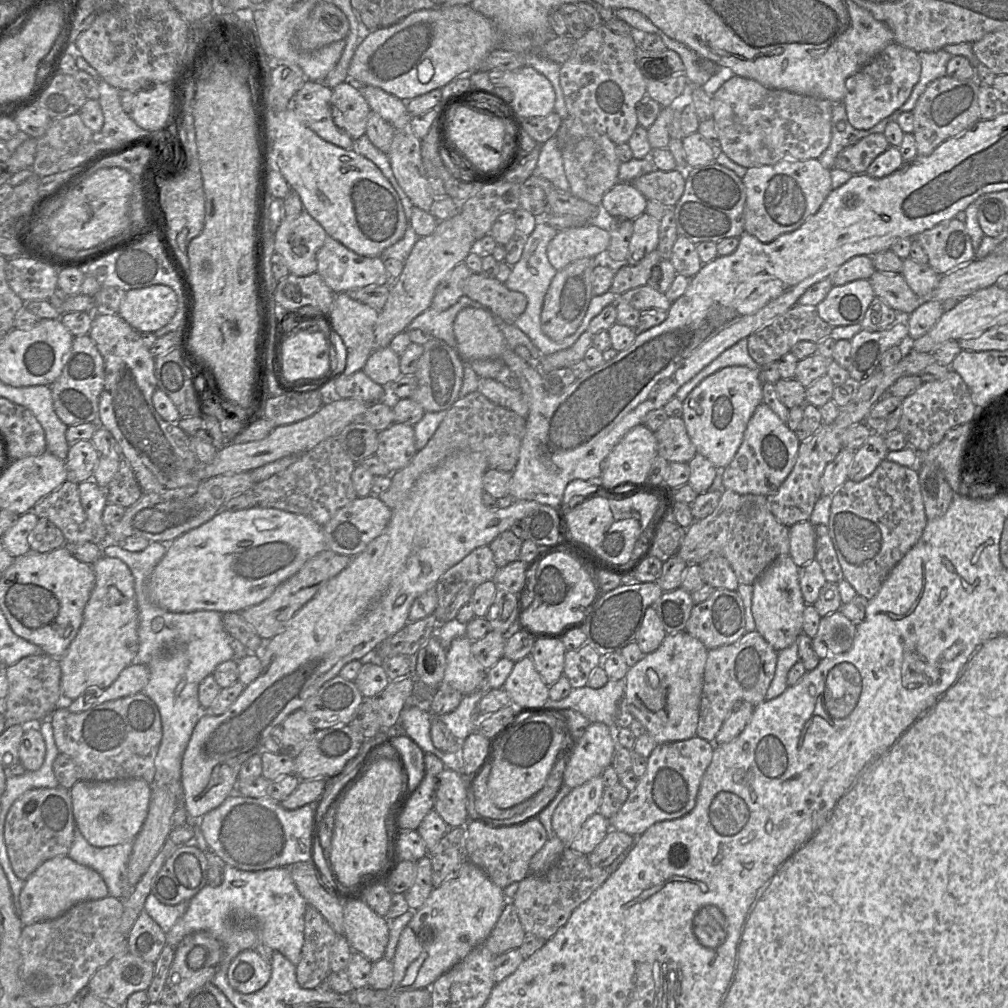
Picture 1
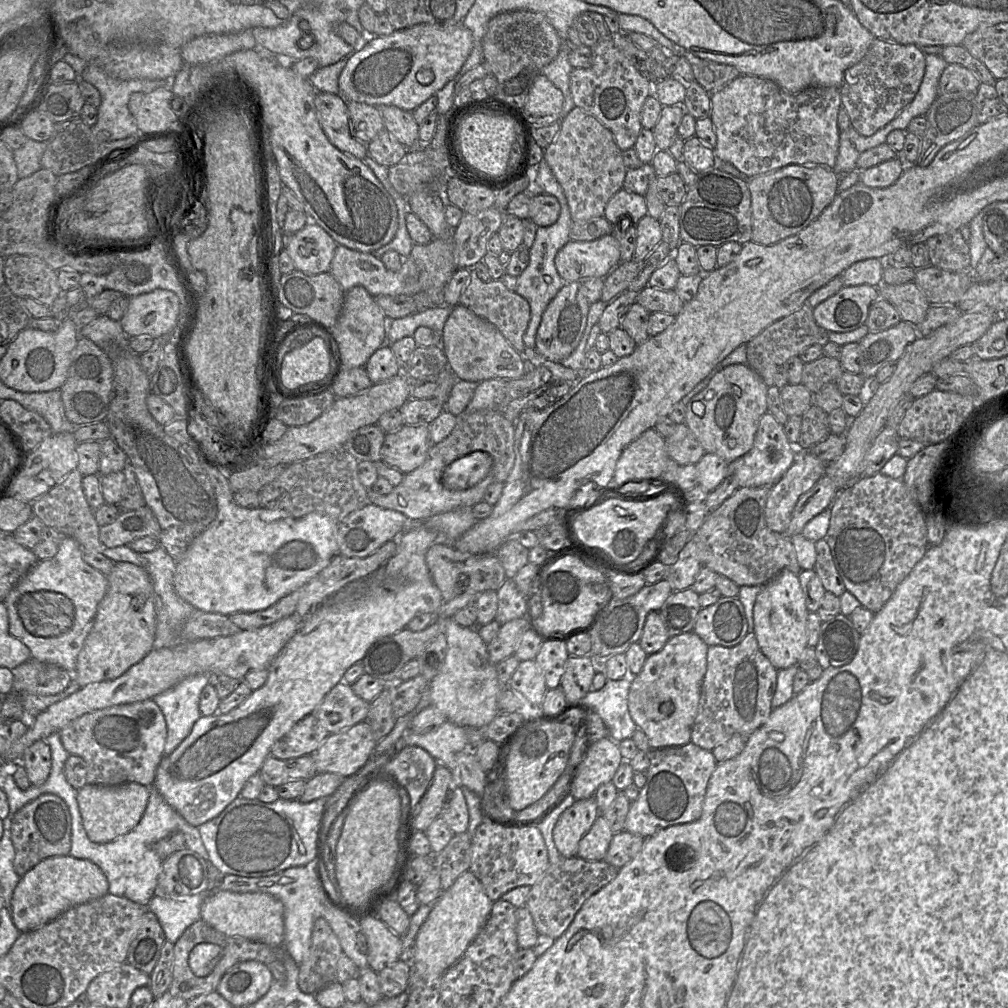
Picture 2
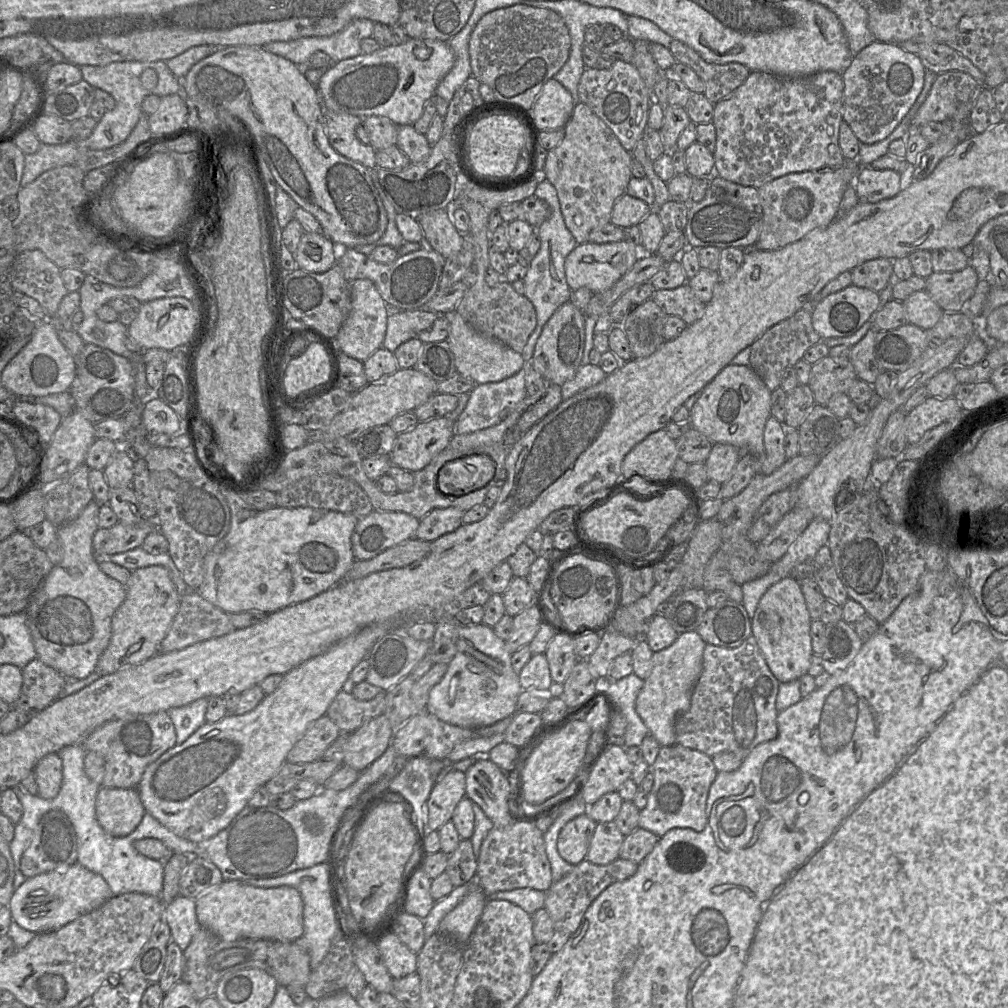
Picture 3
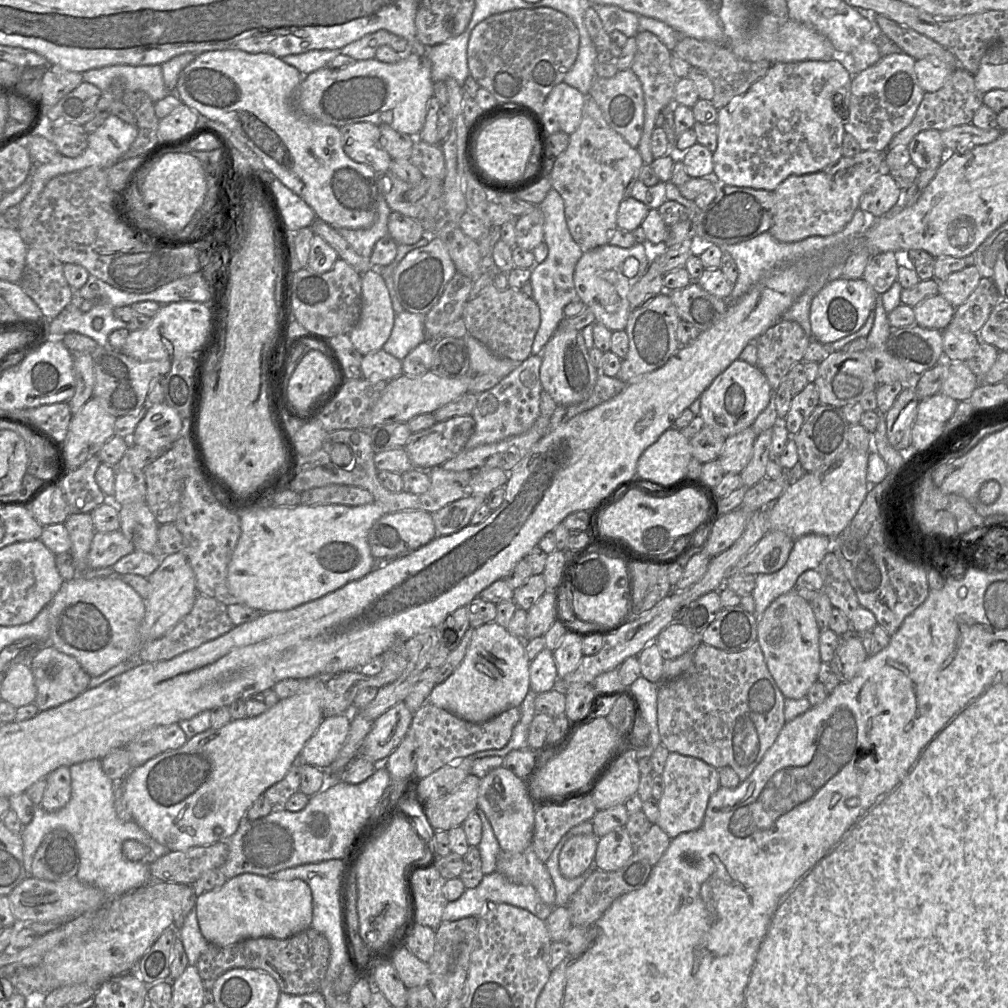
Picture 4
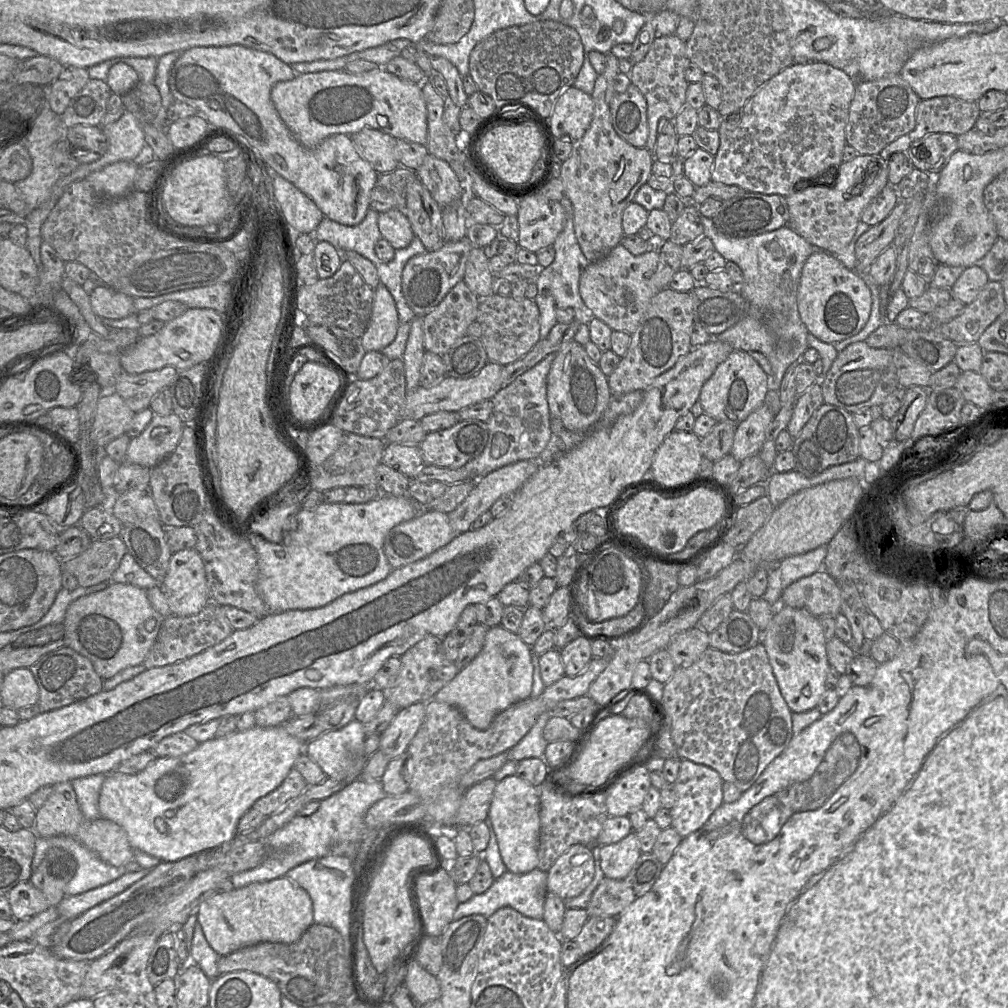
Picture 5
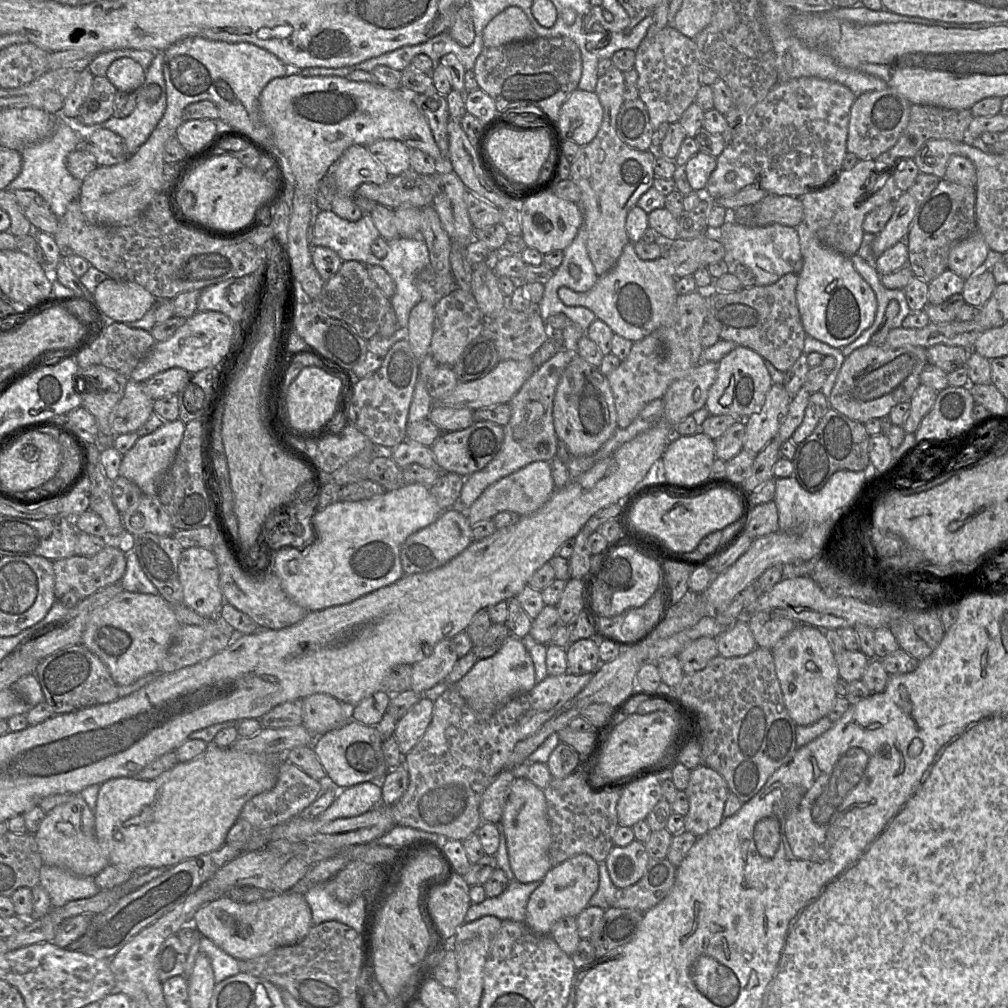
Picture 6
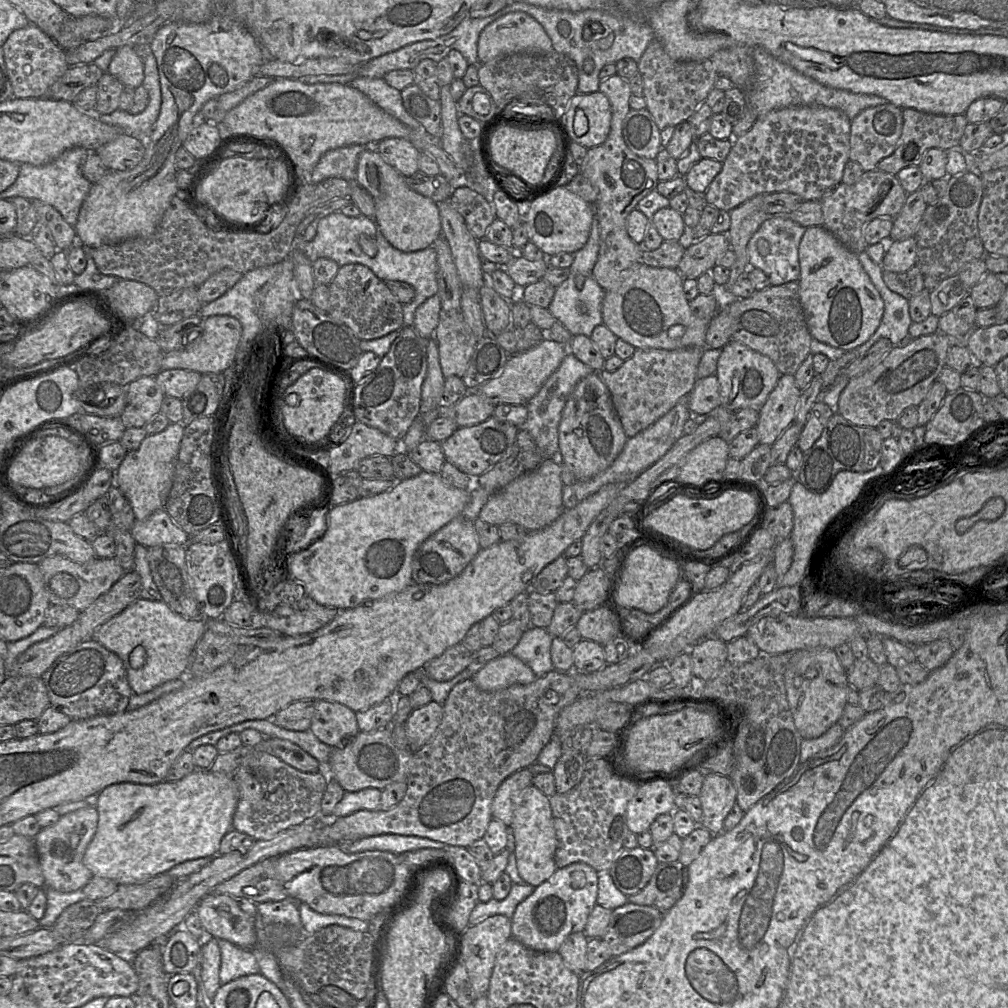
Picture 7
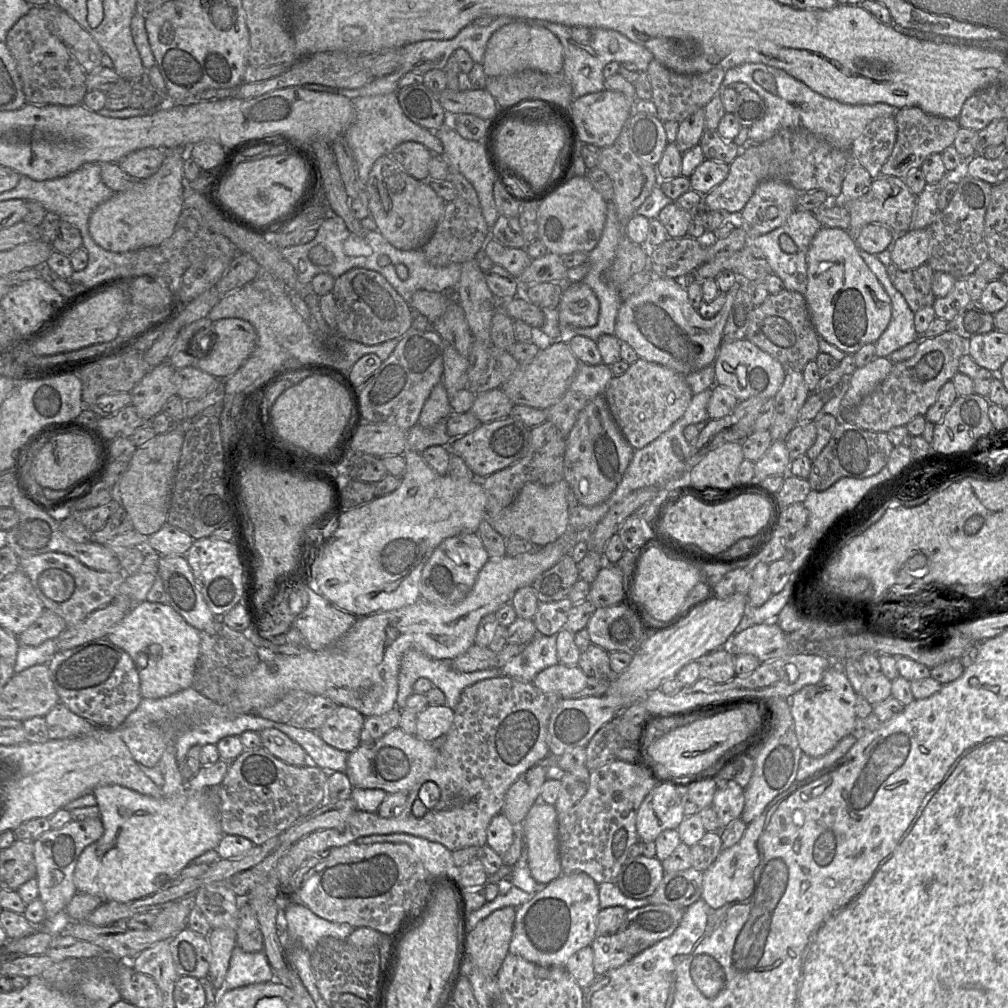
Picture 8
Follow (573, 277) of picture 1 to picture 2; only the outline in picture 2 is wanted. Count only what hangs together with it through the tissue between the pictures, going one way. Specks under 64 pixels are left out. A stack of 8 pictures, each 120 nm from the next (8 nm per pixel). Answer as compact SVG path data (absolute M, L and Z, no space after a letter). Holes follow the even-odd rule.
M580 282L566 283L547 306L536 335L536 350L548 361L561 362L579 345L587 325L591 304L581 293Z

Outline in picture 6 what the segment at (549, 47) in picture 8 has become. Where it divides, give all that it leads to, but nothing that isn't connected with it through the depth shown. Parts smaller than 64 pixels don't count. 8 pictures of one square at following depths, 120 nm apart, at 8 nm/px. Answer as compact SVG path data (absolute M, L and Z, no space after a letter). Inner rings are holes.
M515 6L496 15L483 30L484 48L533 40L538 37L524 11Z

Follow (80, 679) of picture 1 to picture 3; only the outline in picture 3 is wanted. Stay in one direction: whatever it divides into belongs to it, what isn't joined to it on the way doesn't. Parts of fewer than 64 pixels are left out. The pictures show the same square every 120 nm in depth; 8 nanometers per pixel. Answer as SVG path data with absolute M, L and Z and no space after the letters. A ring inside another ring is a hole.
M147 566L131 571L125 585L126 598L112 618L110 642L98 659L96 671L101 676L136 666L153 657L176 616L181 597L166 568Z

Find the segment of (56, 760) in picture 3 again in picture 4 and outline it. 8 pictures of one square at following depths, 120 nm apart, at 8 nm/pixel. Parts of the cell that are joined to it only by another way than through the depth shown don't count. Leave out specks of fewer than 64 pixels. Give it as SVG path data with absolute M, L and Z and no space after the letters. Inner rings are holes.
M61 766L52 771L46 778L46 788L40 803L47 812L62 809L71 797L71 775L69 768Z

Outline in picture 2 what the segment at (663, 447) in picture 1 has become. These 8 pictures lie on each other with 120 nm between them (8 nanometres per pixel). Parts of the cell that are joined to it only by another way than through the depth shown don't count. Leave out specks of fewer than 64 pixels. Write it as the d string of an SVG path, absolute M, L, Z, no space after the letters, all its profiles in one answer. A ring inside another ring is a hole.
M686 423L677 424L674 433L665 438L668 455L680 466L696 464L706 453Z

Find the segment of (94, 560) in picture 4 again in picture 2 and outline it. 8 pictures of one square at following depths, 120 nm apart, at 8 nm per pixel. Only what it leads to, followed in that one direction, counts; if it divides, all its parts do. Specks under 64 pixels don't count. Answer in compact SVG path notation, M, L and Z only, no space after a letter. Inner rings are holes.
M145 505L137 510L121 511L113 523L99 528L99 539L105 547L114 548L142 537L158 539L160 531L156 516Z

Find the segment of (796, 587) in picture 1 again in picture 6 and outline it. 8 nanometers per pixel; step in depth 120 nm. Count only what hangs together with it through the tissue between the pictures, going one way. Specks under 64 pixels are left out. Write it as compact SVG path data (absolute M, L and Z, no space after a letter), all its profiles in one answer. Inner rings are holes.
M797 624L771 650L776 674L789 716L797 725L810 725L831 711L837 697L839 672L824 630L808 624Z

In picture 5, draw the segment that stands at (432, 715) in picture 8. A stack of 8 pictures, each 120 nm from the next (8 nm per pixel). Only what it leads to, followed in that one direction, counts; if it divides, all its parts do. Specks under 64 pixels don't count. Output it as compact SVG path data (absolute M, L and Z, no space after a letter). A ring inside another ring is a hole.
M423 701L400 709L388 728L381 733L379 750L389 759L406 752L423 722L425 709L426 702Z

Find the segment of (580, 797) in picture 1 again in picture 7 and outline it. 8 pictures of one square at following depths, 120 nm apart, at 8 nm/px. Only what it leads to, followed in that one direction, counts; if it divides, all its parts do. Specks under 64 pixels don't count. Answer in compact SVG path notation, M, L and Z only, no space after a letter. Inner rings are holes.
M583 862L559 868L517 905L511 919L512 937L534 951L558 952L569 935L584 932L597 895L598 872L594 868Z

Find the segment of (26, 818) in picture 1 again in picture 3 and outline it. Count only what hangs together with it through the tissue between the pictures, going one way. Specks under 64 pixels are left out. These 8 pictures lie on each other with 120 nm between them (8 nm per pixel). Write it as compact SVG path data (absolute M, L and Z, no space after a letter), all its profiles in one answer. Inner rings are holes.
M60 810L46 812L35 827L30 843L20 860L20 871L30 878L39 874L64 870L77 863L77 839L72 823Z

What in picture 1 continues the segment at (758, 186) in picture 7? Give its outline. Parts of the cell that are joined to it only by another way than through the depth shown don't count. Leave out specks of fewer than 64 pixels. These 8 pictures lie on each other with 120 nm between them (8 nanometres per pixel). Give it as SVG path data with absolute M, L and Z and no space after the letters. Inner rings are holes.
M735 75L720 85L712 100L721 151L747 169L784 159L818 159L830 144L833 103L829 100L767 88Z

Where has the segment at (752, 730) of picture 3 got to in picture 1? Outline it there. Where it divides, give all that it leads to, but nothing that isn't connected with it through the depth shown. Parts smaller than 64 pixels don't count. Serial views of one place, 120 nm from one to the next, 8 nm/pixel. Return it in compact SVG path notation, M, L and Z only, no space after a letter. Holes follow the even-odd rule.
M756 630L746 632L732 644L710 649L708 651L704 670L702 699L696 736L707 742L713 743L722 724L730 715L733 706L738 701L748 702L754 707L766 701L766 693L773 680L776 664L777 651Z

